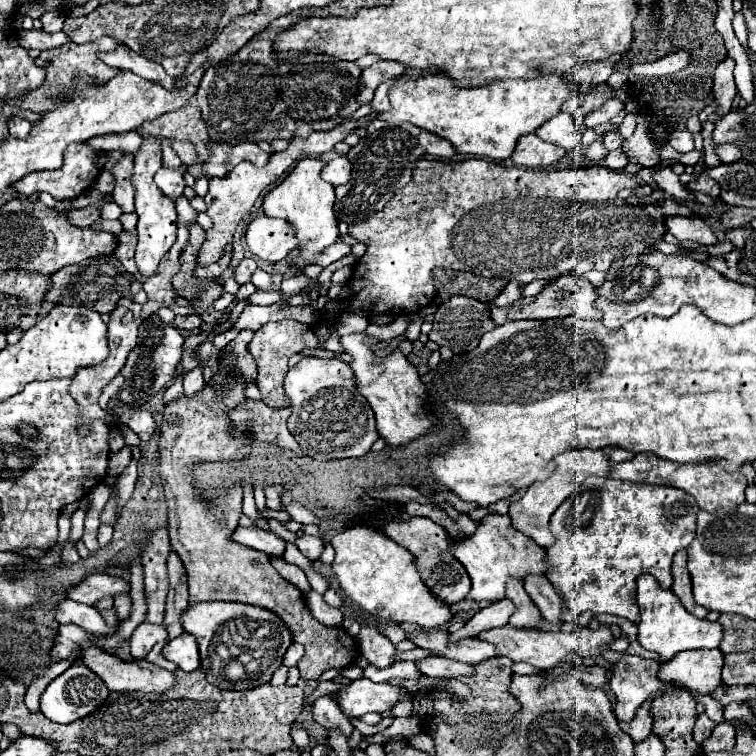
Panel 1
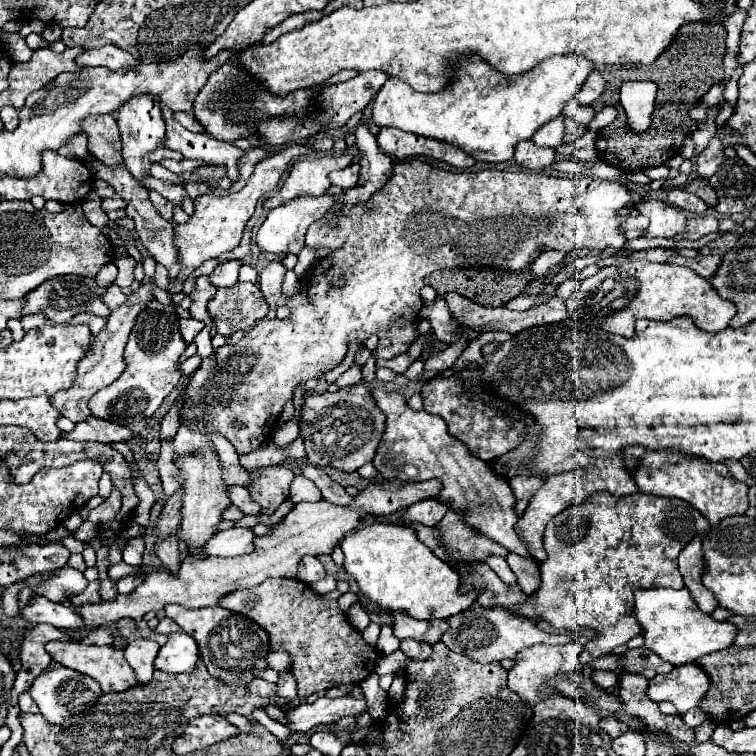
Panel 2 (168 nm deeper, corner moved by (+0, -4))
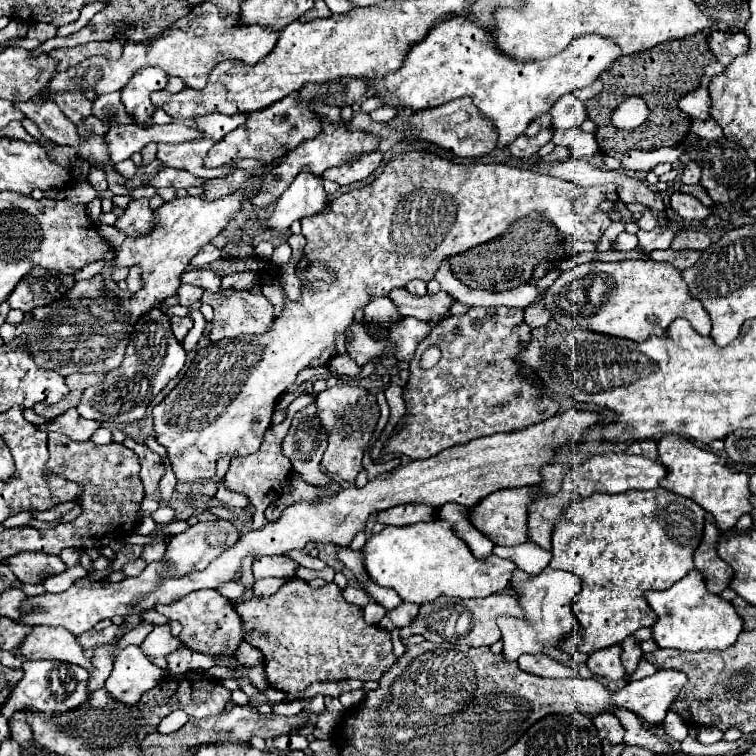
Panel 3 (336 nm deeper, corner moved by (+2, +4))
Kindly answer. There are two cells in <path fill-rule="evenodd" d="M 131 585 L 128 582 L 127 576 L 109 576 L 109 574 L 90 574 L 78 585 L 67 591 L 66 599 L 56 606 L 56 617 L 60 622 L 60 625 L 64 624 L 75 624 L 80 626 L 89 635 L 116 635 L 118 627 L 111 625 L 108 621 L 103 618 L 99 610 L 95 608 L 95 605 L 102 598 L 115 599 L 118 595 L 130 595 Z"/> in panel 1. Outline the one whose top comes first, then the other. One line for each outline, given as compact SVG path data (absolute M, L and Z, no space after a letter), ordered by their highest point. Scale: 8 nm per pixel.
M90 574L78 585L67 591L66 599L80 604L95 606L102 598L115 599L118 595L130 595L131 585L127 576L109 574Z
M63 599L56 606L56 617L60 625L75 624L89 635L116 635L118 627L103 618L95 606L80 604L71 599Z

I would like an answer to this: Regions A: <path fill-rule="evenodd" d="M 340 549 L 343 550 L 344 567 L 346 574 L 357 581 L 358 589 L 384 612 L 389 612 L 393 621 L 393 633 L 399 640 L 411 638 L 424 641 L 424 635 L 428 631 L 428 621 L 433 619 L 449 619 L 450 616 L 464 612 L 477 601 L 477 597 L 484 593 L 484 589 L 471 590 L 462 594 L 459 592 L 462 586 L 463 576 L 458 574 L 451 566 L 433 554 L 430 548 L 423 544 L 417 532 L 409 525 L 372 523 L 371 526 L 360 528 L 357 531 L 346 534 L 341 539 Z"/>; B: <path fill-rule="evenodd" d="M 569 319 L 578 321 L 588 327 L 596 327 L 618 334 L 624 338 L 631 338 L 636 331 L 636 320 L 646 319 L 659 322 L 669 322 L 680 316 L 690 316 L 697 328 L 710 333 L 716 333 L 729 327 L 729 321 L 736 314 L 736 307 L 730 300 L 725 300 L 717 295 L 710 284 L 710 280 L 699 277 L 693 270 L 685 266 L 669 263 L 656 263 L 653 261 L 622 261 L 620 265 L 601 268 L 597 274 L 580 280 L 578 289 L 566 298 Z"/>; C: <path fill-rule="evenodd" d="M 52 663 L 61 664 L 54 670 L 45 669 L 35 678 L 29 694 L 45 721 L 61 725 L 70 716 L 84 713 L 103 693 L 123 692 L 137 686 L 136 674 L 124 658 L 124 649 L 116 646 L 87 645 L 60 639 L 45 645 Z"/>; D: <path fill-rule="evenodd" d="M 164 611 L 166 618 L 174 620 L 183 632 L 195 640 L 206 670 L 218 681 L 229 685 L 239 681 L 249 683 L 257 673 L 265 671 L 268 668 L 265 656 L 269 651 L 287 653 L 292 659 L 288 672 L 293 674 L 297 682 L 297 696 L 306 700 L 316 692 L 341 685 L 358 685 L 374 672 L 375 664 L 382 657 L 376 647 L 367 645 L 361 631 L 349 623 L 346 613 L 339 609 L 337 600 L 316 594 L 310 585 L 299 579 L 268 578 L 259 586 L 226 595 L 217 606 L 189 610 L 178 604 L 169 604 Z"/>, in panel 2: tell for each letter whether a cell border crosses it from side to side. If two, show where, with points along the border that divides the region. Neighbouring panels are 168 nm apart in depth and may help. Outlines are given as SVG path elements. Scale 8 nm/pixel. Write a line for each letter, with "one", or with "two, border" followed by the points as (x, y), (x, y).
A: two, border (390, 613), (397, 610), (417, 619), (427, 621)
B: one
C: two, border (61, 666), (74, 669), (94, 678), (99, 683), (100, 689), (104, 692)
D: two, border (218, 605), (236, 611), (254, 621), (268, 636), (270, 650)

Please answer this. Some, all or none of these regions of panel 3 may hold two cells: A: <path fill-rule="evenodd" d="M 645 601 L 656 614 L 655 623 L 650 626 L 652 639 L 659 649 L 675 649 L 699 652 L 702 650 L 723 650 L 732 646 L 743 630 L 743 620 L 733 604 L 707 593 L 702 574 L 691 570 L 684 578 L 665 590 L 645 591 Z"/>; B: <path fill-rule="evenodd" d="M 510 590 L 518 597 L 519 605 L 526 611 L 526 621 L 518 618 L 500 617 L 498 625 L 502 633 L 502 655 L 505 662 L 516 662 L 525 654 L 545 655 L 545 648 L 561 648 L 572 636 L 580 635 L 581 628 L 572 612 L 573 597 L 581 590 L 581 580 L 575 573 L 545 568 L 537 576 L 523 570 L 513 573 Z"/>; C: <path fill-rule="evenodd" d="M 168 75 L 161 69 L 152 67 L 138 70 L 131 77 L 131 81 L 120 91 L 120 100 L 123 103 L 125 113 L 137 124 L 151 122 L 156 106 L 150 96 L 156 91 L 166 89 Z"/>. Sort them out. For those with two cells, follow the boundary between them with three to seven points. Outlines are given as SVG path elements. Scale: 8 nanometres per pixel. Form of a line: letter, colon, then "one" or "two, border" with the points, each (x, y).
A: one
B: one
C: one

